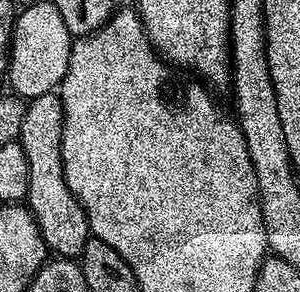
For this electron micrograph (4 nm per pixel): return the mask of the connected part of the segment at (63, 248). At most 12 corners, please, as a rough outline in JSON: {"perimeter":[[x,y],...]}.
{"perimeter":[[60,94],[28,100],[19,142],[27,206],[54,256],[91,232],[63,177]]}

